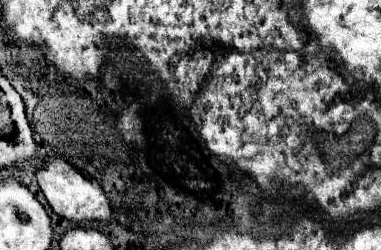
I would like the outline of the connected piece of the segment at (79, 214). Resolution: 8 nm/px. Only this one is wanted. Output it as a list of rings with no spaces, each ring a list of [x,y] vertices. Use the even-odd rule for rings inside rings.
[[[49,158],[45,164],[45,170],[37,172],[37,182],[53,208],[55,214],[69,222],[113,222],[113,208],[109,204],[107,194],[103,192],[101,184],[95,178],[89,178],[87,172],[71,166],[69,162],[61,158]]]

